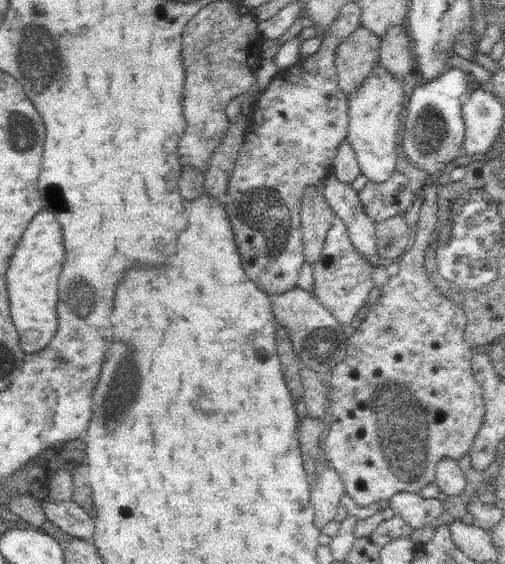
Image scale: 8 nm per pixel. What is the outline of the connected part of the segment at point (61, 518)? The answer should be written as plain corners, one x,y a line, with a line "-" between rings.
46,497
42,501
42,509
44,509
46,521
50,521
60,531
64,531
72,537
80,537
84,541
94,539
94,519
90,519
86,515
86,511
82,511
72,499
58,503
58,501

